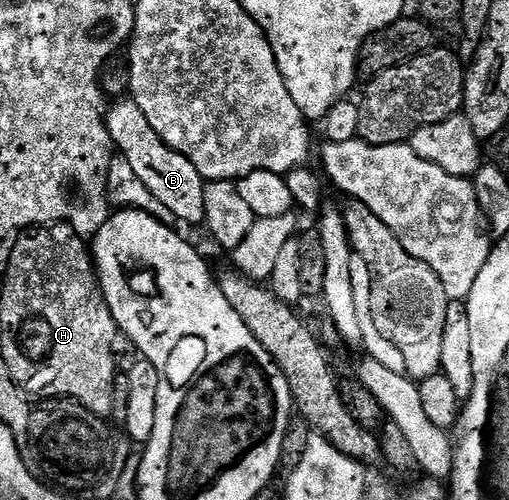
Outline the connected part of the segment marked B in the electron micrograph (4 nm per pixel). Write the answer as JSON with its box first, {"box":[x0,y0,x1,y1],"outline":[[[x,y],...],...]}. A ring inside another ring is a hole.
{"box":[105,101,206,224],"outline":[[[118,101],[114,108],[105,112],[106,128],[110,134],[111,144],[120,152],[120,155],[132,165],[133,172],[147,186],[147,189],[156,201],[160,201],[166,209],[170,209],[175,220],[182,223],[205,224],[204,193],[206,183],[202,175],[180,153],[173,151],[162,138],[154,132],[152,125],[148,125],[148,117],[140,113],[140,109],[133,101]]]}

